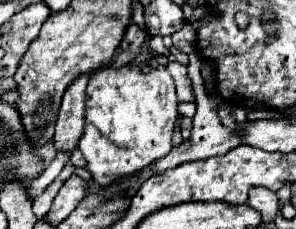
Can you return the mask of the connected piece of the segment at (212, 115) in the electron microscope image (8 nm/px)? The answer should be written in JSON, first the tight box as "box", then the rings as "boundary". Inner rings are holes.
{"box":[153,51,243,173],"boundary":[[[192,51],[189,53],[189,65],[187,65],[187,71],[189,71],[189,77],[193,81],[193,89],[195,89],[195,95],[197,95],[197,113],[193,117],[193,133],[191,133],[191,139],[181,143],[179,147],[175,147],[169,155],[165,155],[163,159],[159,159],[157,163],[153,163],[153,171],[155,173],[161,173],[161,171],[167,171],[167,169],[173,169],[175,165],[181,165],[181,163],[187,163],[187,161],[197,161],[197,159],[209,159],[209,157],[217,157],[217,155],[225,155],[229,153],[231,149],[239,147],[243,141],[237,133],[237,129],[229,129],[221,123],[219,119],[219,97],[211,97],[205,93],[205,87],[203,87],[203,79],[201,79],[200,66],[203,63],[203,59],[199,52]]]}

